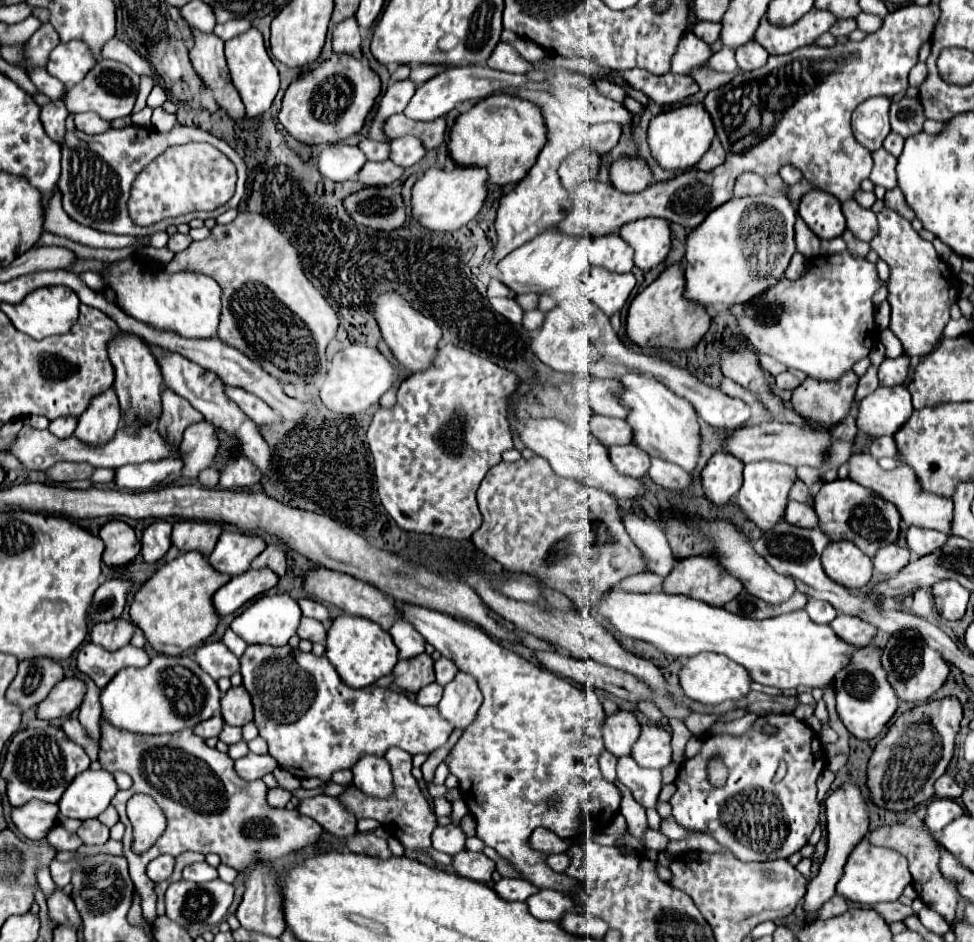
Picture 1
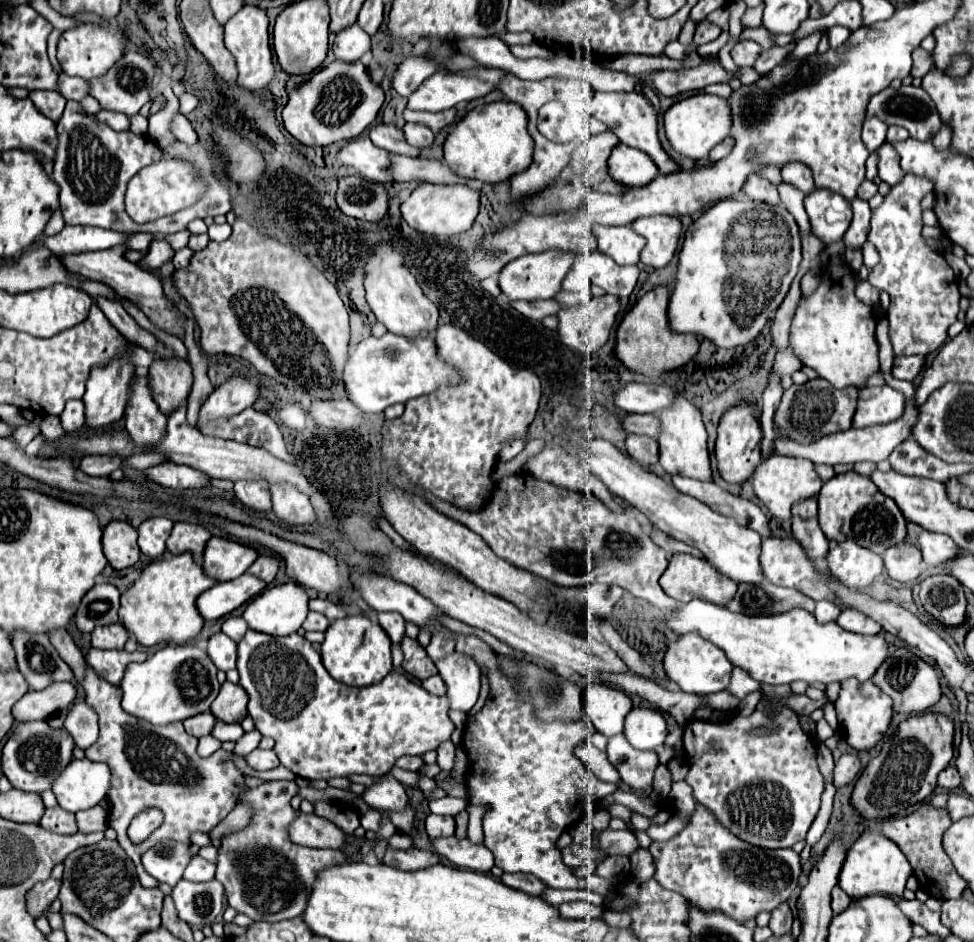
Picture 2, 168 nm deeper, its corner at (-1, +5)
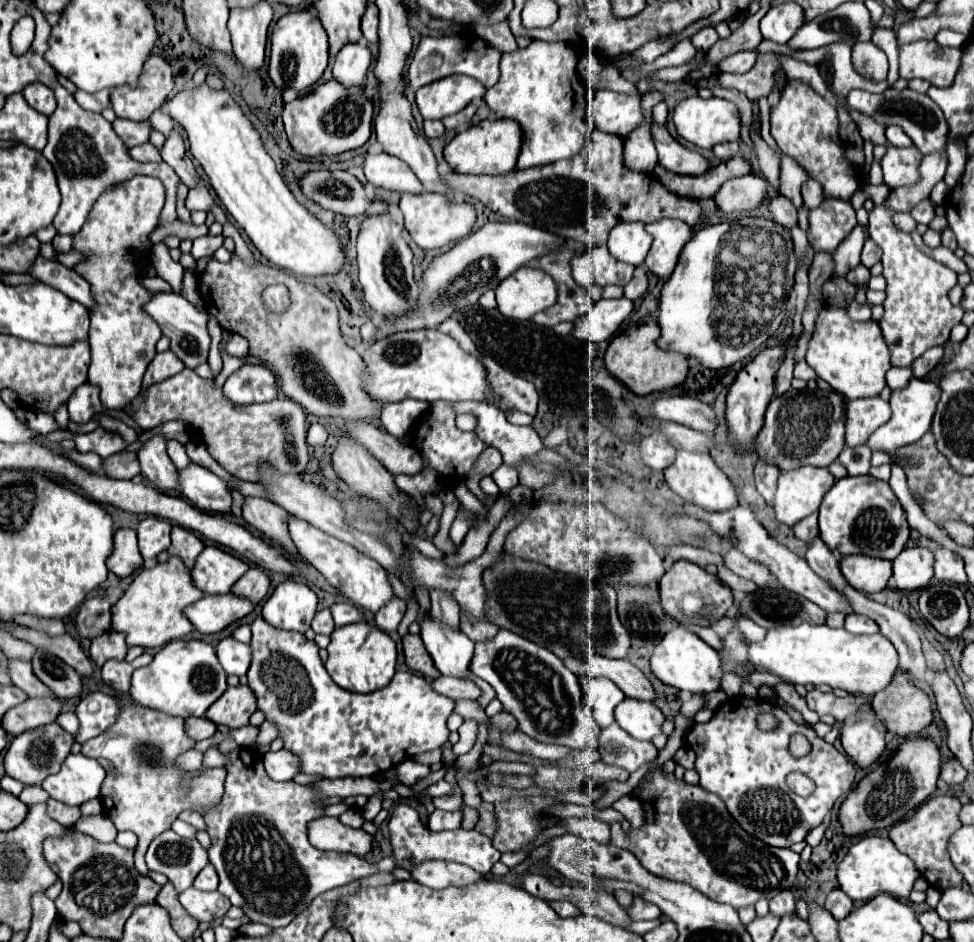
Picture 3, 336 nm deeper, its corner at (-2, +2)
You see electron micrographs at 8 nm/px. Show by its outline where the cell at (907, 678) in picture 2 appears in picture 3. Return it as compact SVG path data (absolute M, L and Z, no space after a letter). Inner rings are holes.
M898 672L884 690L874 694L872 706L884 726L900 736L914 736L932 722L928 694Z

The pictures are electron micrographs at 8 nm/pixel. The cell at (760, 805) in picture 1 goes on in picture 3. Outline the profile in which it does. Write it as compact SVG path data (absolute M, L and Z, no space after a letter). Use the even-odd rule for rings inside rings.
M728 698L714 712L710 722L694 724L688 730L686 744L696 752L696 772L700 774L700 786L706 792L720 796L732 818L750 836L778 848L790 848L792 844L802 842L812 828L822 824L834 802L852 788L856 776L856 766L846 754L840 754L832 744L816 736L812 728L796 724L778 706L758 698ZM760 712L778 712L778 730L758 730L756 716ZM794 732L800 732L810 740L810 754L802 758L794 758L790 754L788 740ZM790 772L802 772L816 782L812 796L802 798L788 788L786 776Z

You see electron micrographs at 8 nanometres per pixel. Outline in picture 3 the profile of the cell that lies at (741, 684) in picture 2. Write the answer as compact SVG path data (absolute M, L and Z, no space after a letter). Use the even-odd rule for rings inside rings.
M694 694L686 704L682 704L682 714L686 716L686 720L688 718L694 718L694 714L700 710L704 706L704 698L702 698L702 694Z

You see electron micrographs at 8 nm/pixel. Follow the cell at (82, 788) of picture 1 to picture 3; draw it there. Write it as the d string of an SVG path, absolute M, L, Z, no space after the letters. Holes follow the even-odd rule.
M70 754L60 772L42 782L42 788L50 794L50 798L60 800L62 804L80 806L92 798L98 798L104 776L106 770L98 760L86 758L84 754Z

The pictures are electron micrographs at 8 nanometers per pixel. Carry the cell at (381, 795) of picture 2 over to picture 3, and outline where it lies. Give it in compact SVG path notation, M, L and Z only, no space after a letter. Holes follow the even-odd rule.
M398 802L394 804L394 810L390 814L390 840L392 840L392 848L394 848L394 856L396 856L396 866L410 870L412 866L424 862L424 860L452 860L458 864L466 864L470 868L474 868L480 874L490 874L492 866L500 860L500 852L496 852L496 848L492 848L492 842L488 836L476 832L476 830L452 830L452 832L430 832L426 826L420 824L418 820L418 812L412 810L408 804Z

